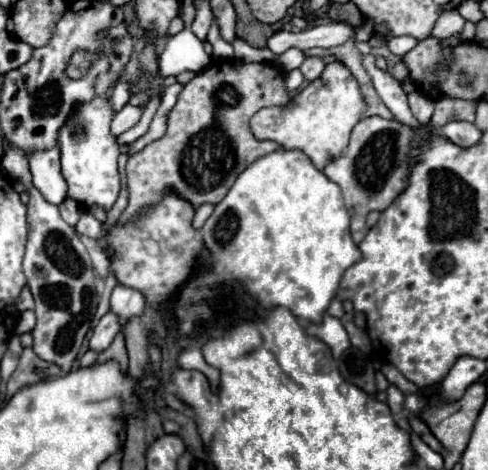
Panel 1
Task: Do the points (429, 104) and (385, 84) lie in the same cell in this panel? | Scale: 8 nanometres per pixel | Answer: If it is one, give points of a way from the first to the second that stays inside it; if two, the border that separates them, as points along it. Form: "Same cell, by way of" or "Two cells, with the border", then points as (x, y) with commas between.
Two cells, with the border (408, 95), (408, 102), (411, 108), (411, 113), (413, 113), (413, 115), (417, 118), (417, 121), (419, 121), (419, 123), (422, 123), (424, 126)

